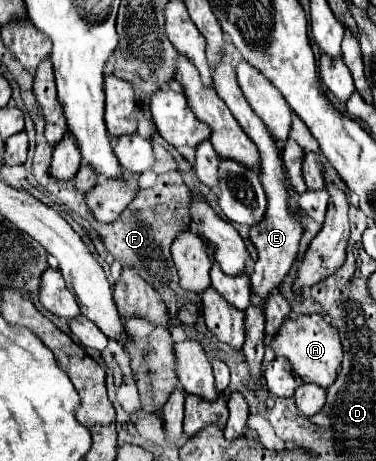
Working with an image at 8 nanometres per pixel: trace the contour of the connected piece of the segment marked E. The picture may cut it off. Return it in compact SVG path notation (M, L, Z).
M226 53L216 61L212 77L214 77L214 89L216 89L218 97L228 105L228 109L232 111L236 121L242 125L246 135L256 143L256 147L260 151L260 157L262 157L260 181L262 181L266 197L268 197L268 209L266 209L266 217L258 225L250 227L250 241L254 243L254 247L258 251L258 259L256 259L256 267L254 267L254 271L250 275L250 283L252 283L252 289L254 289L254 295L256 295L256 303L264 305L266 297L270 293L274 293L274 289L278 289L280 281L286 277L286 273L292 267L292 261L298 255L298 243L300 243L300 237L302 237L302 227L288 209L288 193L286 193L284 177L282 177L282 161L280 161L278 149L276 149L276 145L272 141L272 135L268 133L266 125L258 119L258 115L250 109L248 101L244 99L244 95L240 91L240 85L236 81L236 71L234 71L234 67L230 63L230 57Z

